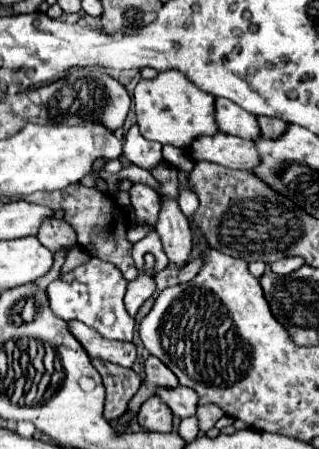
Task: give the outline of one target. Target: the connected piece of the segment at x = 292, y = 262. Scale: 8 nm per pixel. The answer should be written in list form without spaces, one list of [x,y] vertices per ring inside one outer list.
[[[285,257],[285,259],[281,259],[281,261],[275,261],[275,263],[271,265],[271,271],[277,273],[277,275],[287,275],[287,273],[299,269],[301,265],[303,265],[303,259],[301,259],[301,257]]]

